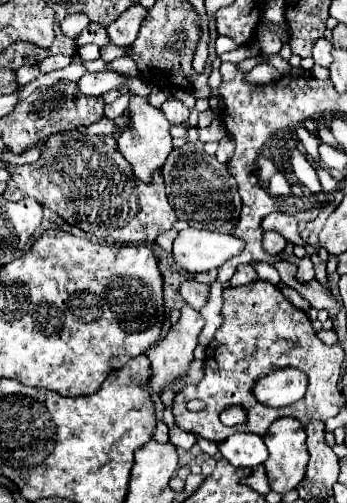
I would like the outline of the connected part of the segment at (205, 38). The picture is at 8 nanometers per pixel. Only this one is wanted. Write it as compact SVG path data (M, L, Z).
M206 25L206 29L202 29L202 39L198 43L198 49L196 49L196 55L194 55L194 61L192 61L192 67L194 67L196 73L204 71L204 63L206 63L206 57L208 57L208 41L210 41L210 33L208 33L208 25Z

